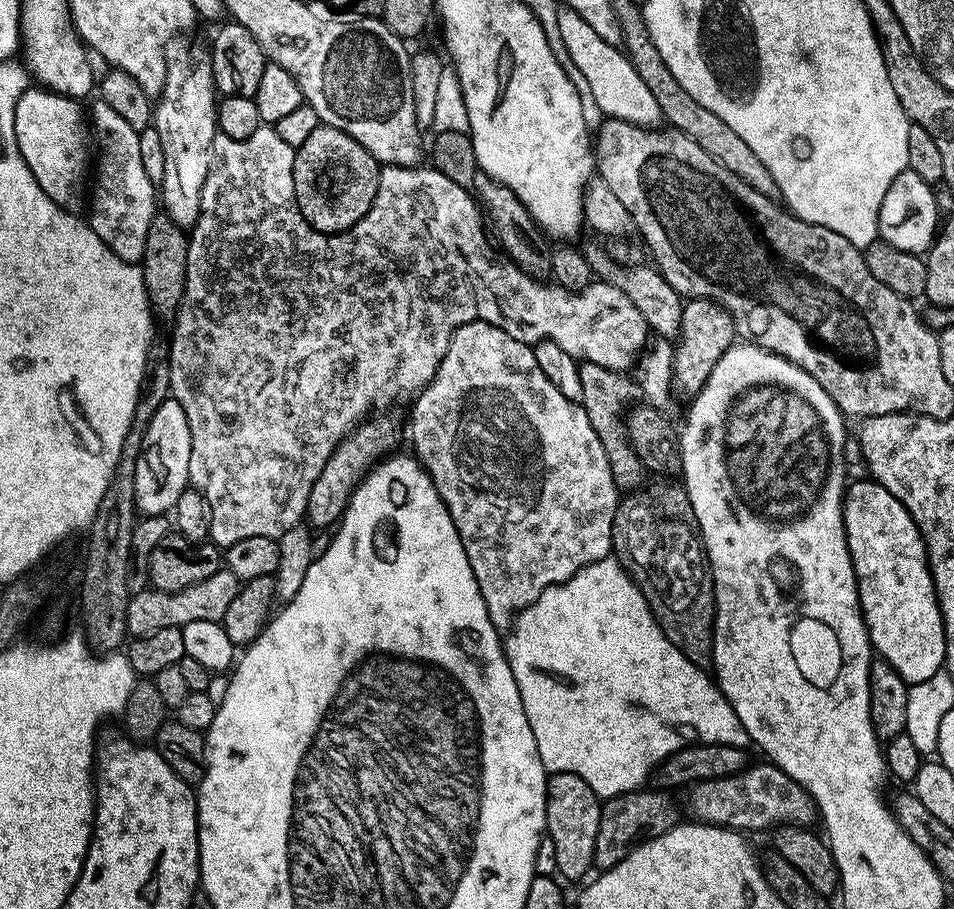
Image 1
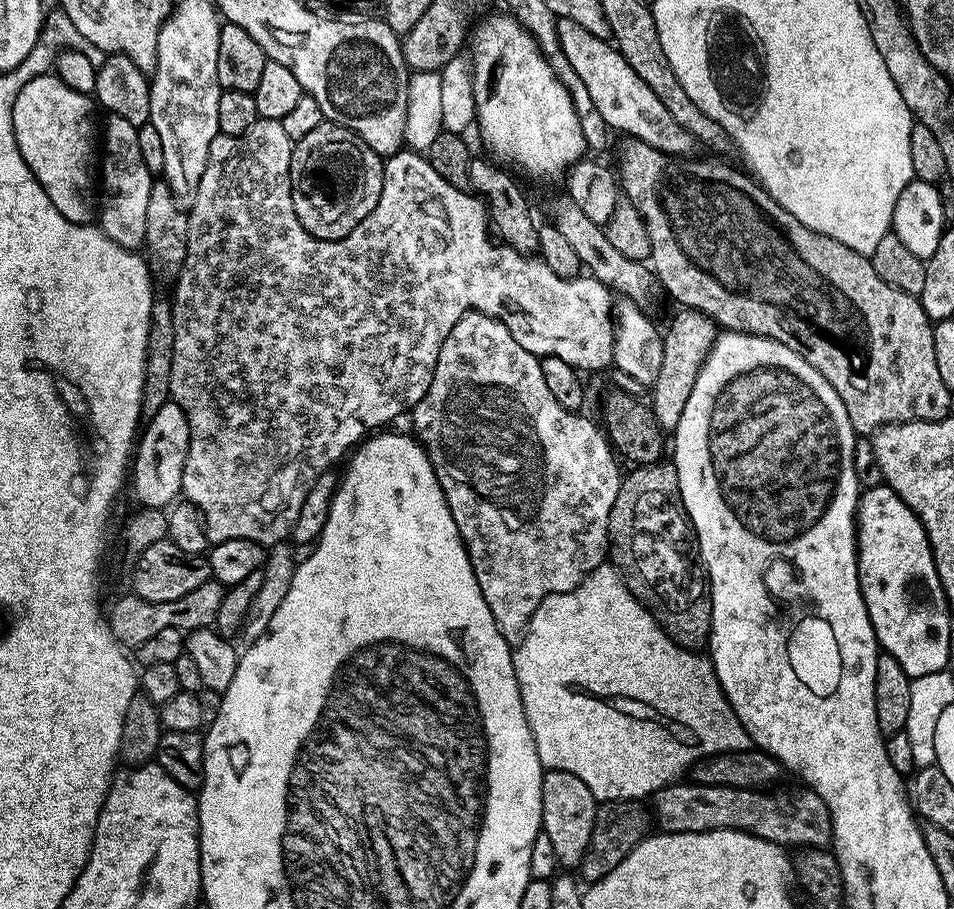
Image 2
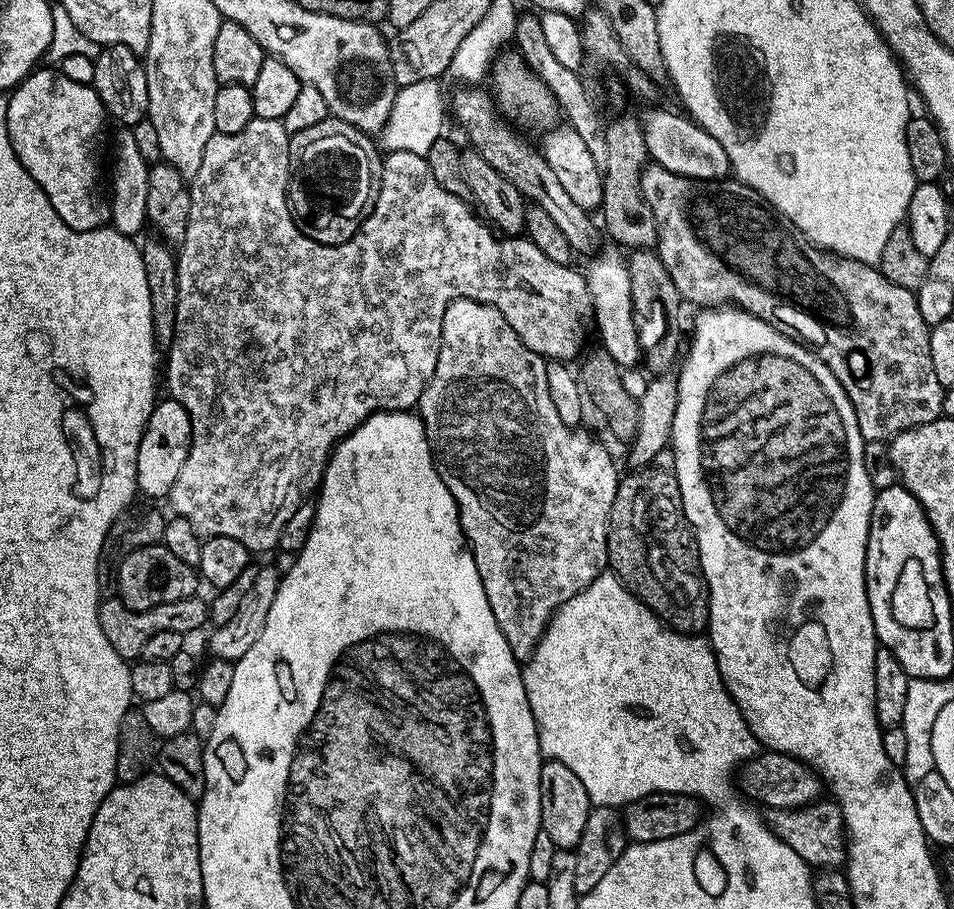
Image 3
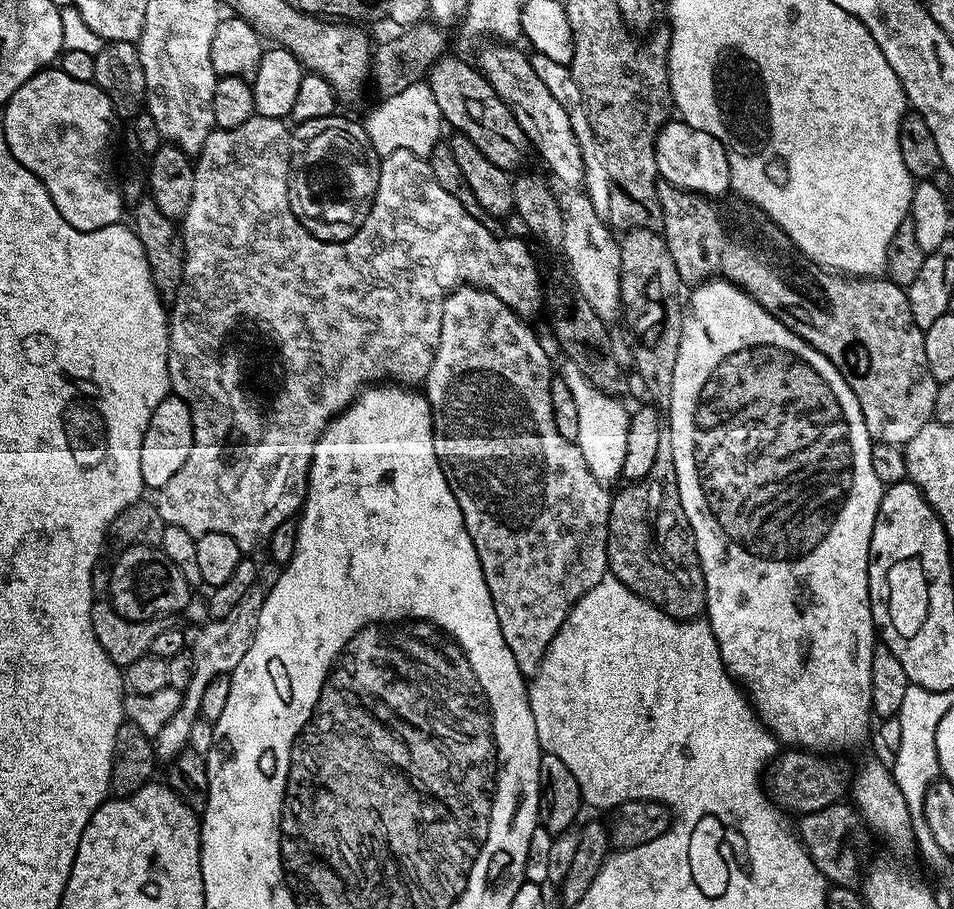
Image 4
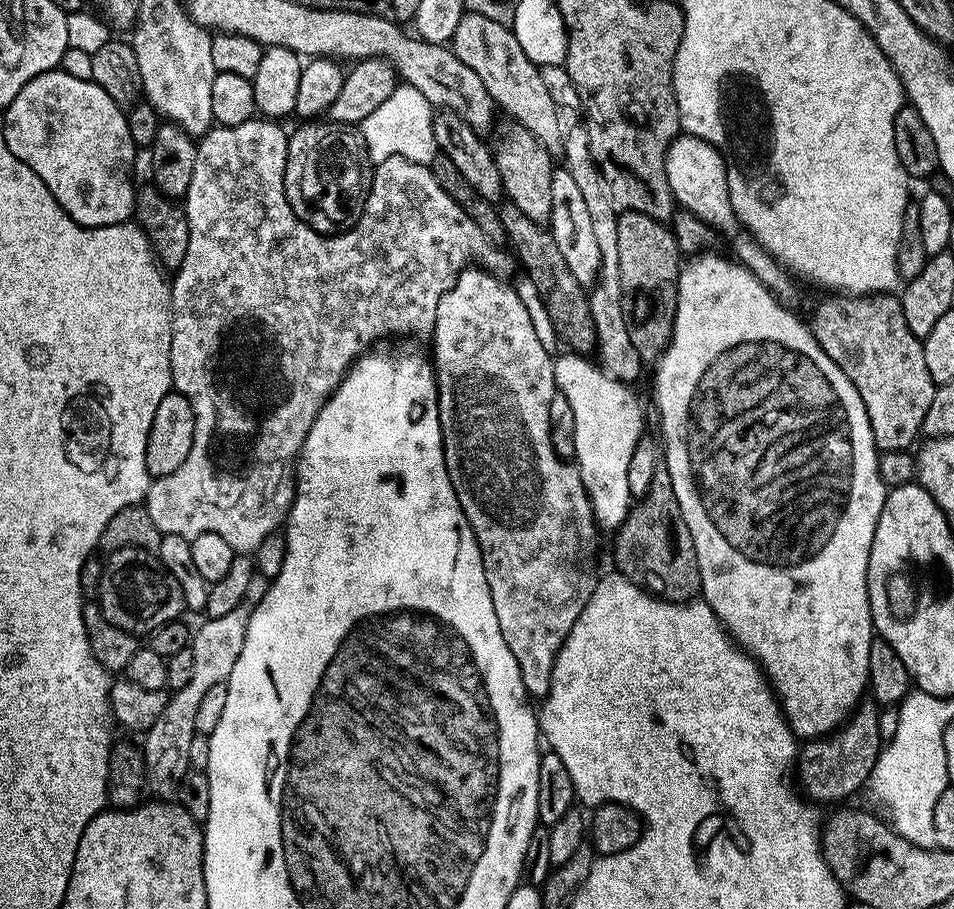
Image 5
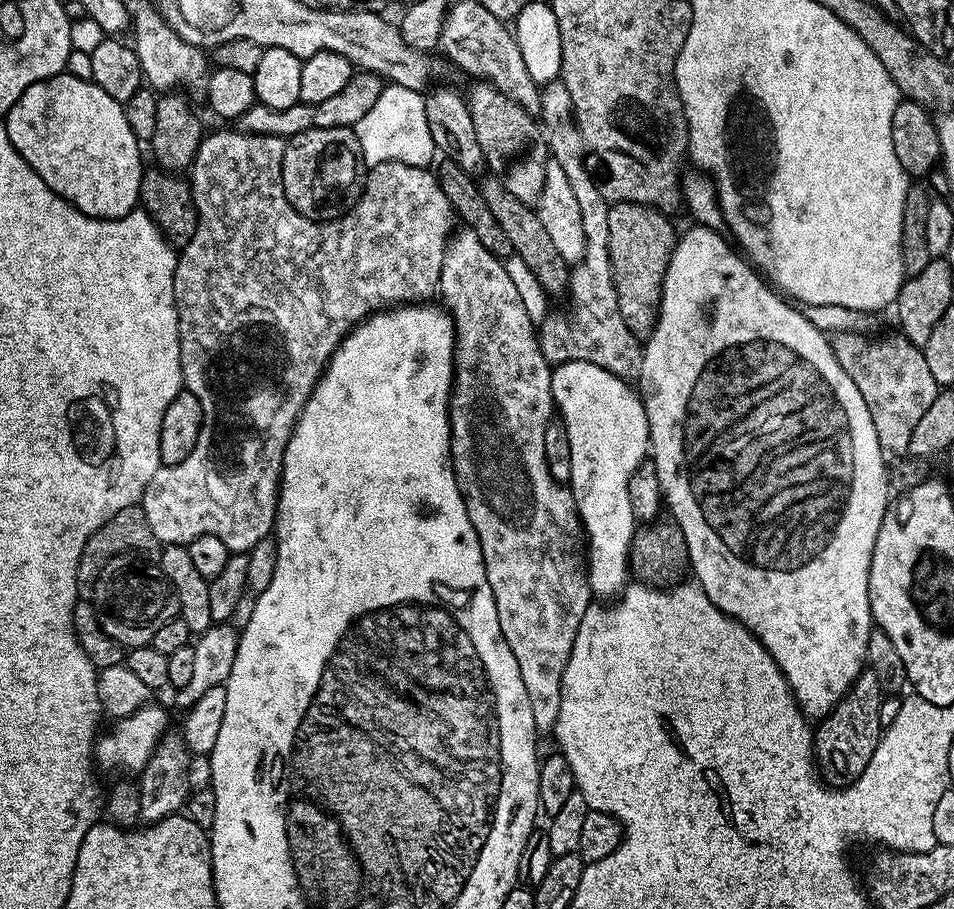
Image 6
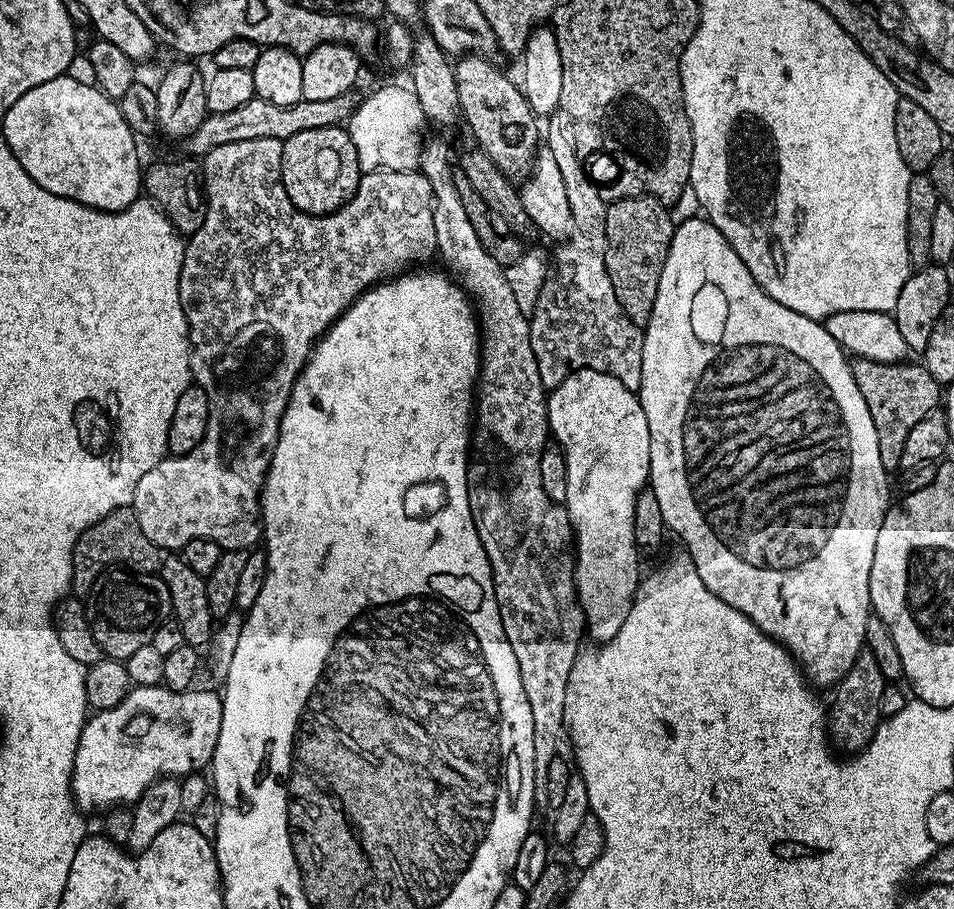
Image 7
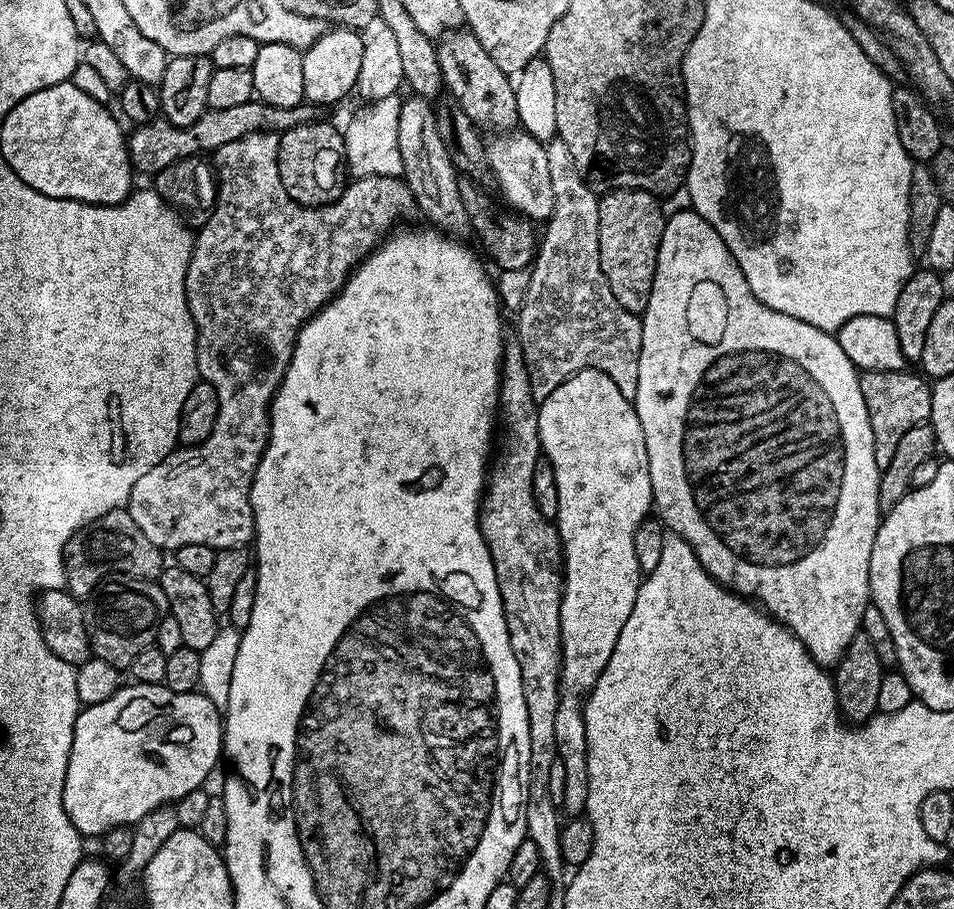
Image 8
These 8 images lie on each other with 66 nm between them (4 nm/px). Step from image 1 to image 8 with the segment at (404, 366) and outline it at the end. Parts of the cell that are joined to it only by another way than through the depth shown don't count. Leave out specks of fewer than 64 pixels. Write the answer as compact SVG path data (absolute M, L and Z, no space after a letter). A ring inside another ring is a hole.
M255 132L246 134L228 145L222 146L214 153L214 171L216 174L216 205L212 207L210 218L195 233L192 246L190 266L186 270L186 300L190 306L190 314L196 323L196 353L198 354L199 379L210 385L216 395L218 410L212 432L201 444L177 447L161 464L154 466L134 482L134 490L130 494L126 511L138 522L138 530L154 542L162 550L175 550L182 546L190 546L190 542L202 542L202 546L210 546L217 550L222 548L242 548L253 543L256 535L256 523L250 506L250 490L252 479L258 470L258 462L268 445L268 414L272 411L272 400L276 396L278 386L283 382L286 366L294 354L294 342L300 327L306 323L319 308L329 304L342 290L357 264L380 247L382 241L397 227L396 224L408 211L413 211L414 199L407 180L398 176L361 176L353 179L345 187L343 194L331 204L320 204L316 208L307 208L304 204L294 202L290 194L286 194L286 186L282 186L282 178L278 174L278 146L280 138L274 132Z

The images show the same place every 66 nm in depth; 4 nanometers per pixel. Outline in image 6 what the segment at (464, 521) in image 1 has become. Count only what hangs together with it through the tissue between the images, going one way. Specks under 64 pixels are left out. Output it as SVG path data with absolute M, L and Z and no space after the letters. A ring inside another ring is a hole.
M460 230L448 241L448 249L444 251L442 274L440 275L439 299L452 318L456 328L456 350L454 353L454 371L452 373L452 394L448 397L448 421L452 431L452 469L458 482L458 490L464 499L466 514L470 514L470 522L478 534L478 542L482 550L482 558L486 566L486 578L490 582L490 590L494 590L494 606L498 610L498 626L502 630L502 638L506 638L506 646L510 646L510 654L518 661L518 670L522 670L522 686L526 686L526 698L530 698L530 714L534 714L534 726L537 733L551 733L558 722L558 710L562 708L562 674L566 670L566 662L570 662L570 650L574 646L574 634L578 634L578 626L582 622L582 614L586 614L589 604L593 603L592 588L588 585L588 553L584 523L576 509L576 500L572 497L571 487L559 484L550 474L546 462L546 430L548 421L553 419L552 403L552 369L553 365L546 362L540 349L540 337L537 325L532 324L532 316L524 305L524 296L516 285L516 280L504 269L505 261L501 257L490 254L482 242L478 242L478 234Z

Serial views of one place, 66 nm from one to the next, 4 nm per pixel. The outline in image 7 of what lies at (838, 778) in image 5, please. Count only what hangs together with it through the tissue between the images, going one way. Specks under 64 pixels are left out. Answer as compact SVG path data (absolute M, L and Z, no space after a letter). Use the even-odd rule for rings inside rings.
M867 650L861 651L854 666L850 666L850 670L846 670L844 677L835 685L836 705L830 708L830 719L827 721L831 743L841 753L844 751L848 752L844 754L860 754L867 744L871 744L876 727L882 719L878 706L885 686L886 681L878 662L874 662Z

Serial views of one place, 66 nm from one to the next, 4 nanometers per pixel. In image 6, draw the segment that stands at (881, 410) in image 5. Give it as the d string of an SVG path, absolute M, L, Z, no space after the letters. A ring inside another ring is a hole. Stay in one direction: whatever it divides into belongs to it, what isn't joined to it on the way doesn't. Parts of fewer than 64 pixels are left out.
M840 332L836 337L833 335L830 340L838 366L842 366L846 374L850 374L850 382L858 386L858 394L862 394L862 402L866 402L866 410L870 410L874 434L878 434L878 446L888 462L895 462L908 455L914 426L922 419L922 414L926 414L938 391L924 357L924 349L914 346L914 342L907 340L903 334L895 335L888 336L885 340L867 340L856 332Z

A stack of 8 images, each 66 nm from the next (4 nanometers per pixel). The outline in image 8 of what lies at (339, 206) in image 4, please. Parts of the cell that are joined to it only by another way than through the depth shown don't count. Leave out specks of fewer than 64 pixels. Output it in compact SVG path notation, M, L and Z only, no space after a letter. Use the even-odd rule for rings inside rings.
M299 124L290 130L279 133L278 174L286 194L294 202L307 208L320 204L331 204L343 194L346 187L346 161L344 158L344 137L339 127L332 124Z

